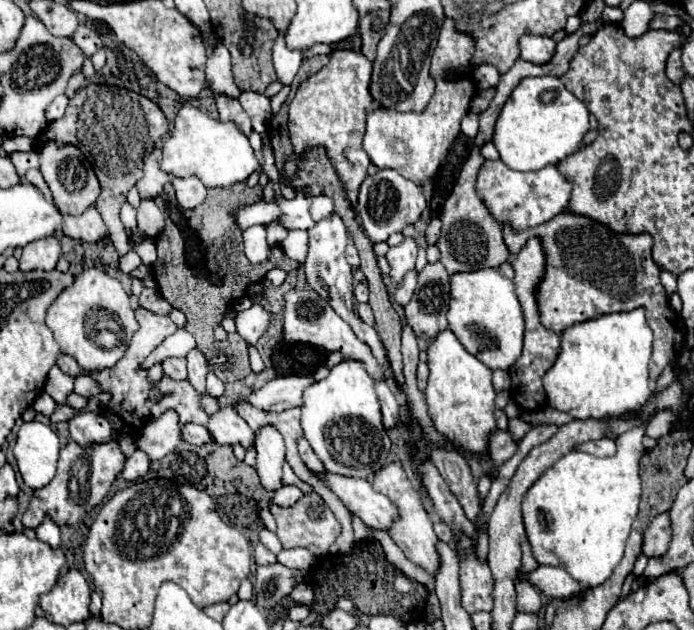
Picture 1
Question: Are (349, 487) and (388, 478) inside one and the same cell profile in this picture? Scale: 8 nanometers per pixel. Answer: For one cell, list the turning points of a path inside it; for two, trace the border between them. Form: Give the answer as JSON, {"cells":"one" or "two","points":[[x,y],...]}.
{"cells":"two","points":[[369,479],[373,487],[379,493],[389,497],[398,509],[399,519],[393,523],[388,532]]}

